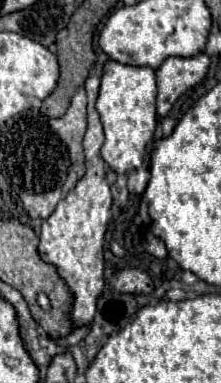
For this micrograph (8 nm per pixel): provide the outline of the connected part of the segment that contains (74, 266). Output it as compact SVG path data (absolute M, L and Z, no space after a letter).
M90 74L86 84L88 94L88 130L84 136L84 156L86 156L86 174L84 178L68 192L64 200L58 202L56 210L42 222L40 232L40 244L38 252L40 258L48 264L54 264L60 278L68 284L74 304L70 312L70 322L74 328L82 328L92 324L94 312L96 312L96 300L104 290L104 260L106 230L110 220L110 208L112 208L112 194L106 180L106 162L100 156L100 148L104 142L102 124L96 112L96 98L100 88L100 78L96 74Z

